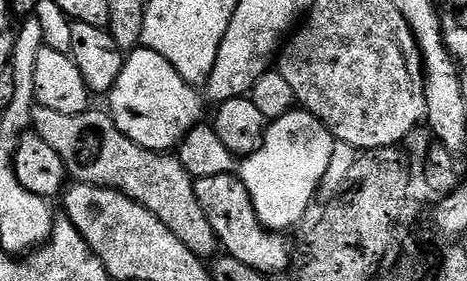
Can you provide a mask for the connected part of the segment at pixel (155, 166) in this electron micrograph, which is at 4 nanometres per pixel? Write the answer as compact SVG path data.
M35 104L30 120L32 131L60 155L67 174L75 182L84 185L99 185L120 191L136 203L140 203L160 223L164 223L197 257L210 259L219 252L218 237L212 231L212 223L200 207L194 190L195 178L177 156L153 153L141 149L132 139L128 139L116 127L109 112L102 113L97 107L91 107L80 115L64 115L60 111L48 111L48 107Z

